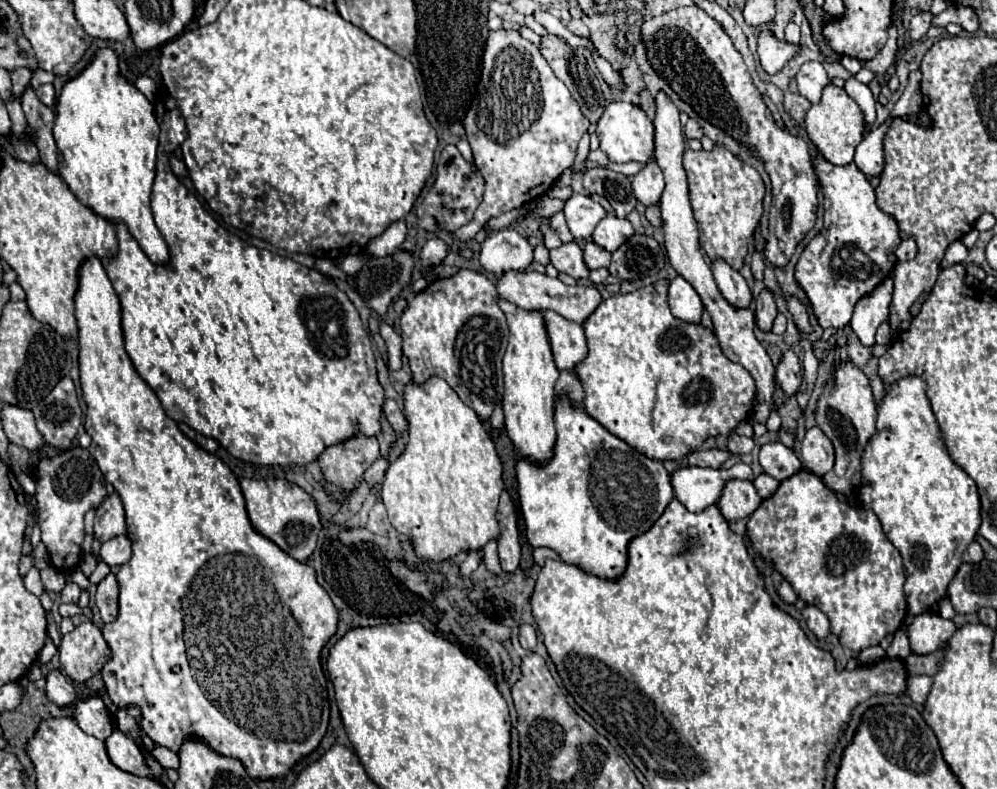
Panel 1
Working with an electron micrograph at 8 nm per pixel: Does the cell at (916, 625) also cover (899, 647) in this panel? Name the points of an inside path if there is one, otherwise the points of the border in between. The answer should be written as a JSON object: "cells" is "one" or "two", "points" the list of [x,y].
{"cells":"two","points":[[903,626],[906,628],[907,638],[909,639],[909,646],[912,650],[912,653]]}

